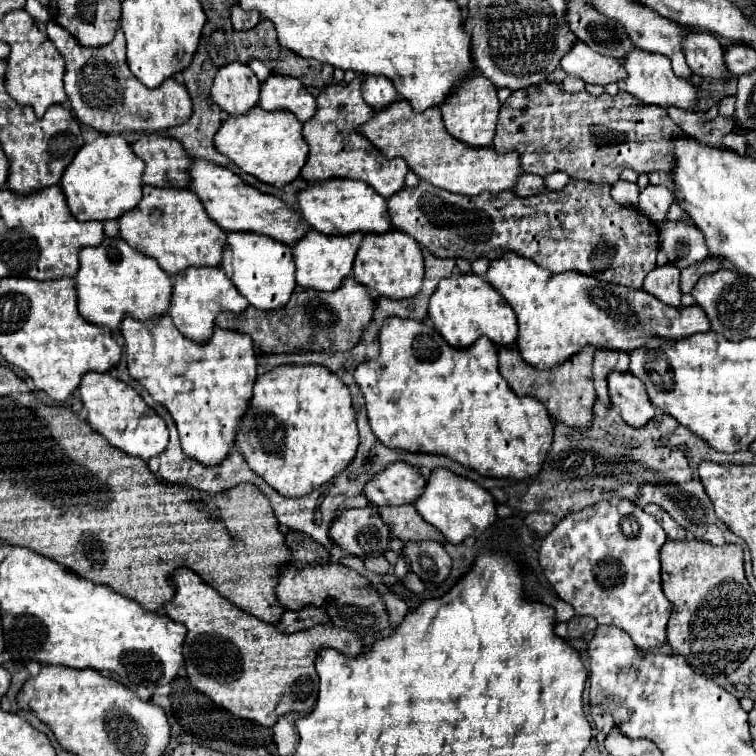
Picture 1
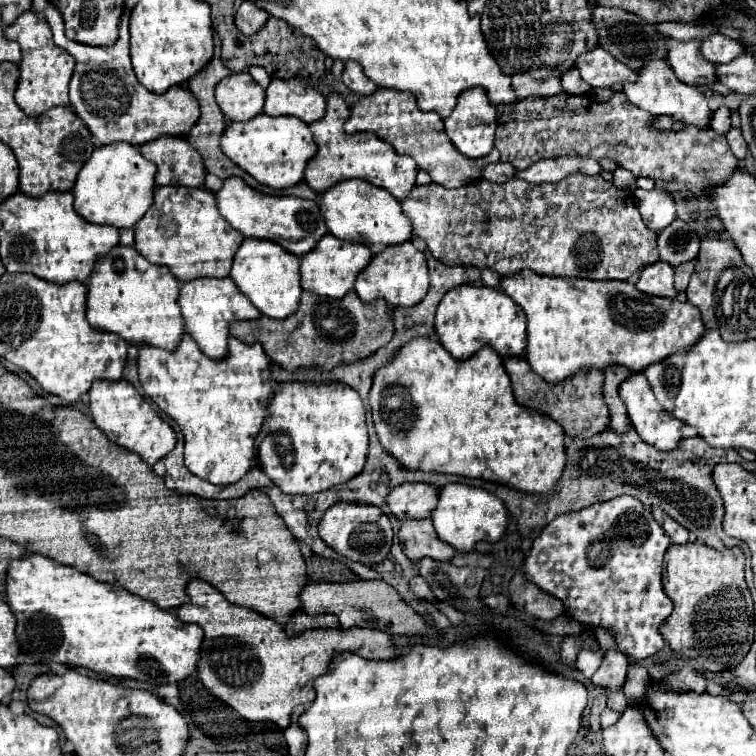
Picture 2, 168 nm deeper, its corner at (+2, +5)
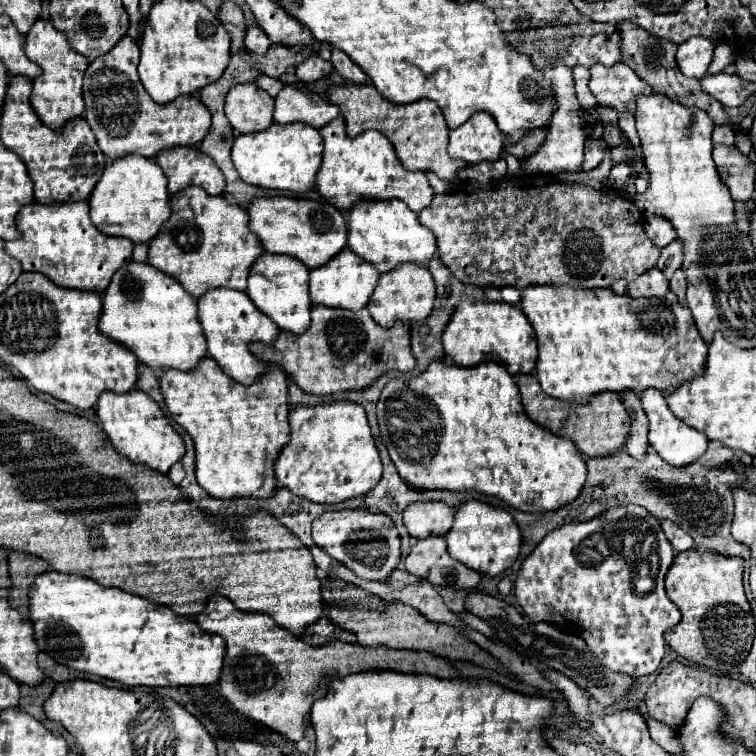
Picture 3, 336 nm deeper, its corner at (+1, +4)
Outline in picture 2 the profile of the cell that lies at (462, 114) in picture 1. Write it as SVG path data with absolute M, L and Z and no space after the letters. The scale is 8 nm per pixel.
M472 87L470 91L464 91L464 95L458 97L458 105L452 111L452 115L448 119L444 119L446 125L446 133L450 137L450 141L454 143L454 147L472 159L478 157L486 157L492 147L494 147L494 133L496 133L496 123L498 123L498 111L496 107L488 101L486 91L482 91L480 87Z

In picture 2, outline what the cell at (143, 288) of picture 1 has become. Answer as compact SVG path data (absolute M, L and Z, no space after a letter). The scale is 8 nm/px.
M118 245L106 255L106 259L96 263L88 283L86 317L92 327L116 333L130 345L150 345L164 351L174 351L186 333L178 295L180 283L168 267L152 265L134 247Z

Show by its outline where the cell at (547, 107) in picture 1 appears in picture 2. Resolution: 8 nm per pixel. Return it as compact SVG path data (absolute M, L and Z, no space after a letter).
M566 93L554 97L530 97L516 103L516 107L502 109L494 147L500 151L500 159L512 163L516 169L526 169L540 159L562 155L592 157L596 161L610 157L636 177L684 183L684 189L694 195L704 195L712 187L726 183L738 169L740 159L734 157L724 135L698 127L684 127L678 133L658 133L648 129L652 119L654 117L648 111L628 103L624 93L614 93L608 103L596 103L590 97Z

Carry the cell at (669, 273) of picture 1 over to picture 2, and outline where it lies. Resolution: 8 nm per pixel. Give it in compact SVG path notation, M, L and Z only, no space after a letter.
M656 261L654 265L646 267L636 283L636 289L648 295L656 295L656 297L668 297L674 299L676 297L676 289L674 289L674 269L672 265L664 263L664 261Z

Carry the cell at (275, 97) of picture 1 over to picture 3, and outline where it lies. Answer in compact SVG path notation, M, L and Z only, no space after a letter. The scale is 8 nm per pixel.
M283 86L275 98L273 120L277 124L305 122L313 128L321 128L339 114L339 106L323 100L319 94L307 96L295 86Z

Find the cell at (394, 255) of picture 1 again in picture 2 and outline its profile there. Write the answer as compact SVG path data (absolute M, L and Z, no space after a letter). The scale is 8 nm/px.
M408 241L402 243L402 247L386 247L380 255L376 255L368 265L368 269L364 269L358 275L354 289L364 303L384 299L394 307L414 307L424 299L428 287L430 287L430 277L428 277L426 257Z

